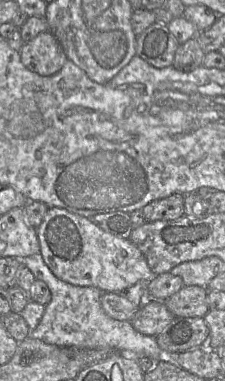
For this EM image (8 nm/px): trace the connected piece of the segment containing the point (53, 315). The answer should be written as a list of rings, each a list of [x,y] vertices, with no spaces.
[[[35,254],[20,259],[36,277],[45,282],[52,299],[45,306],[45,312],[38,326],[31,331],[29,338],[59,347],[78,349],[105,349],[118,352],[123,357],[151,358],[162,361],[163,350],[156,338],[138,332],[130,321],[120,321],[108,316],[101,306],[103,292],[95,287],[77,286],[57,278],[44,262],[42,255]]]

